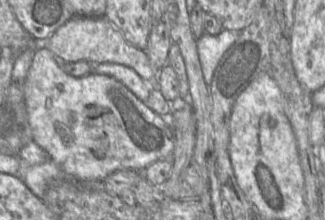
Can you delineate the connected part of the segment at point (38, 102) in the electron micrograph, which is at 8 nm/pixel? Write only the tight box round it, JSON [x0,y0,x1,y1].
[23,46,174,180]

